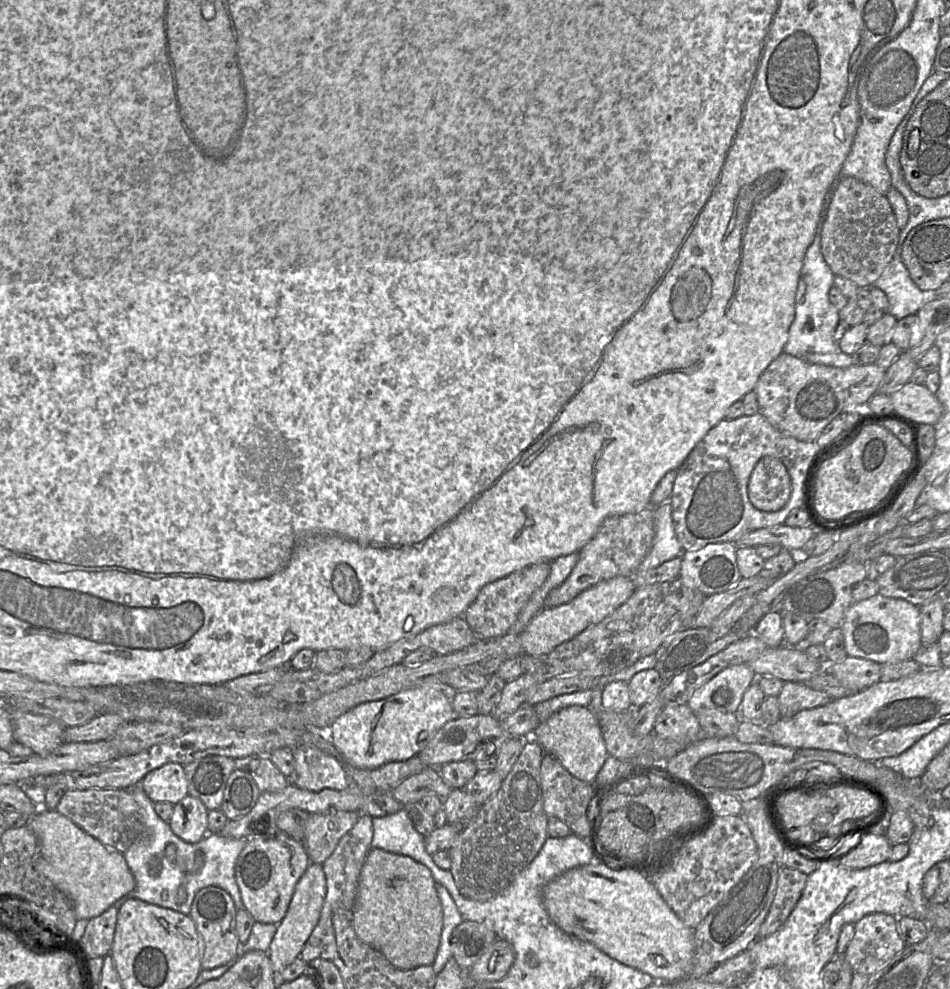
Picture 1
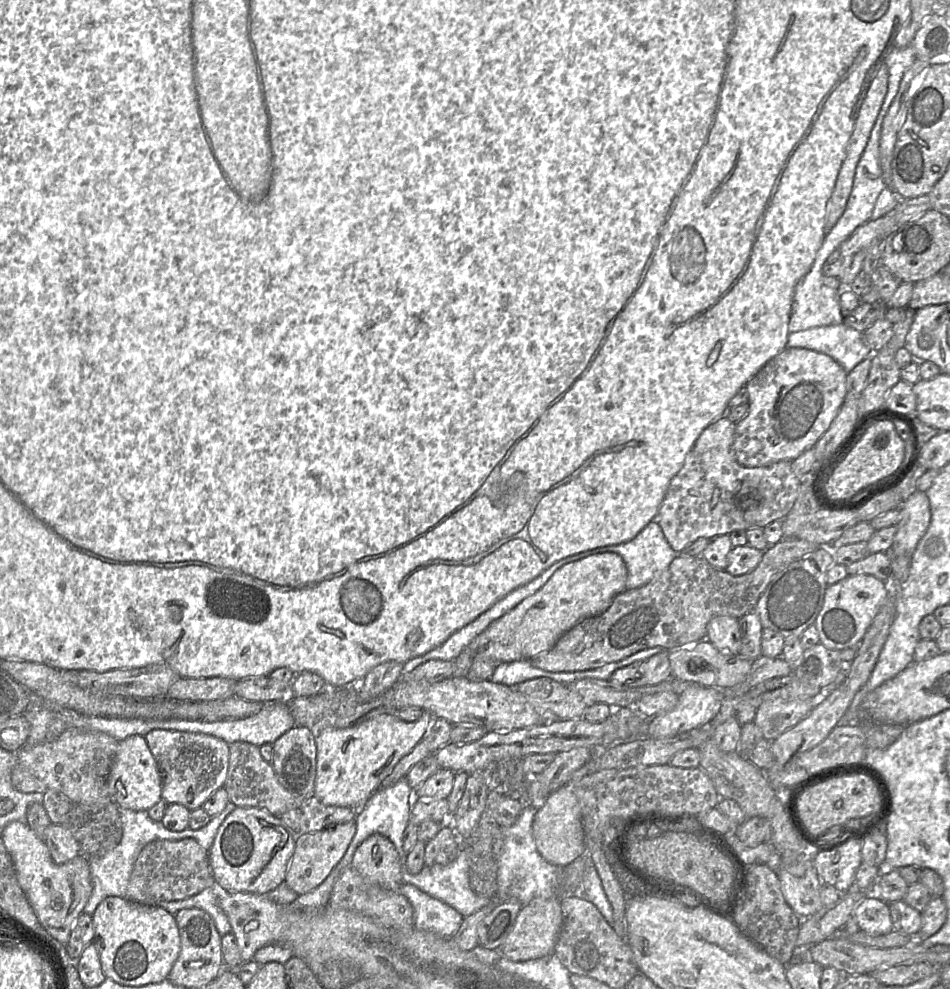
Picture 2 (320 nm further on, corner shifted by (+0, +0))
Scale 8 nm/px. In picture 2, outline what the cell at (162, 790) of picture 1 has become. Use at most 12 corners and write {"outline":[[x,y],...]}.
{"outline":[[144,736],[118,743],[108,776],[120,808],[148,811],[162,777]]}

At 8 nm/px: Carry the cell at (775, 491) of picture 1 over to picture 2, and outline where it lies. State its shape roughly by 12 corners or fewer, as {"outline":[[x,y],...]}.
{"outline":[[786,347],[749,380],[733,449],[793,461],[847,394],[832,357]]}

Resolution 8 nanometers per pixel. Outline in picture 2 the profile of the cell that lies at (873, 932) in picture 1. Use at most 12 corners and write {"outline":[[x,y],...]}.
{"outline":[[865,897],[853,913],[860,930],[893,931],[889,903]]}

